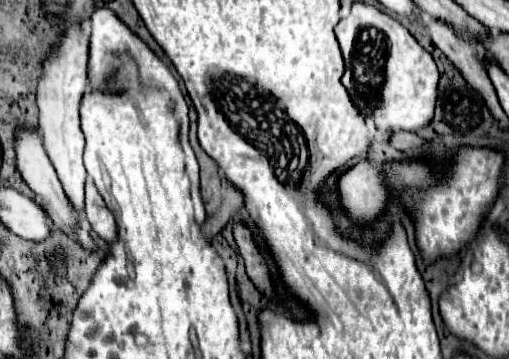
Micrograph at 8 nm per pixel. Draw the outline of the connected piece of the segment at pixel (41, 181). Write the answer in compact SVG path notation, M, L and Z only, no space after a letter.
M18 131L16 135L16 157L18 157L18 171L22 175L22 179L28 183L28 187L36 193L36 201L44 207L44 211L48 211L48 215L52 217L52 221L68 235L72 237L82 249L94 253L96 251L96 239L94 233L90 229L90 225L86 223L86 219L72 207L72 203L68 201L66 193L62 191L62 185L56 177L56 171L42 147L42 139L36 135L36 131Z

